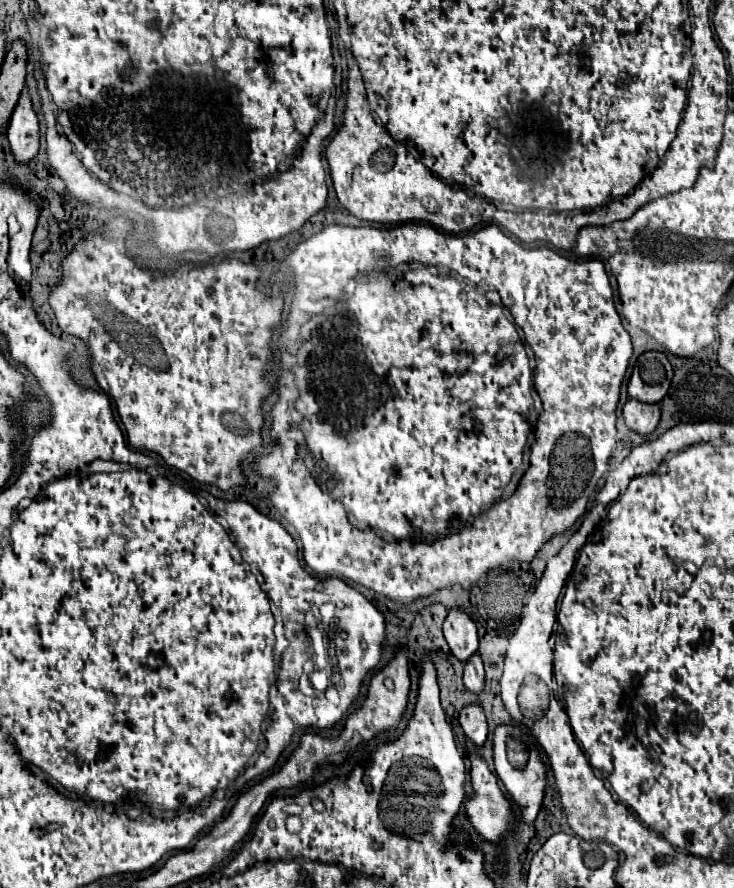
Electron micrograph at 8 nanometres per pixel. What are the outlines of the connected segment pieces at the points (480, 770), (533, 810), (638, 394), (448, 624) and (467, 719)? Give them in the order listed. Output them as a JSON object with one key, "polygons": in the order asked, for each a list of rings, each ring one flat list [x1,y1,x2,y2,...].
{"polygons":[[[470,756,470,760,470,782,474,788,474,796,466,802,466,812,470,816,470,824,478,830,480,838,498,844,510,828,510,822,514,820,510,804,500,792,496,776,488,770,484,758]],[[498,726,494,732,494,766,496,774,502,780,512,802,518,806,520,822,530,826,540,810,544,786,546,786,546,768,536,750,530,752,528,764,520,770,512,768,506,758,506,740,510,726]],[[634,368,634,376,628,382,628,396,642,402,660,402,668,392,668,384,668,378,660,384,644,384,638,374,638,368]],[[450,610,444,622,444,638,452,650,452,654,466,662,470,656,478,652,478,636,474,622,462,610]],[[466,706,460,712,460,726,466,734,468,740,474,742,474,746,482,748,488,736,488,726,486,726,486,716,480,706]]]}

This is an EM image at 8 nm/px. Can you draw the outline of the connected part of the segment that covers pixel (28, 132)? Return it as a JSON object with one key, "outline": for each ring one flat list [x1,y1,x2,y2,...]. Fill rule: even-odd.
{"outline":[[22,90,20,102,16,110,12,112,6,136,10,140,10,150,16,162,26,164,36,156,38,140,40,140,40,126,38,126,38,118,32,110,26,90]]}

